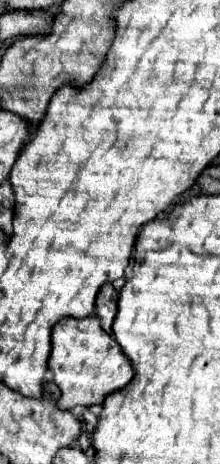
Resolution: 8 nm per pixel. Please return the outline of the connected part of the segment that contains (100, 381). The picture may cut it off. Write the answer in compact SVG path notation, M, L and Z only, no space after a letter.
M96 317L62 319L54 325L48 369L54 375L54 383L62 391L58 405L60 409L68 411L72 411L78 405L100 405L106 399L106 395L114 393L116 389L122 389L134 377L128 357L122 353L114 337L102 331L100 321Z

